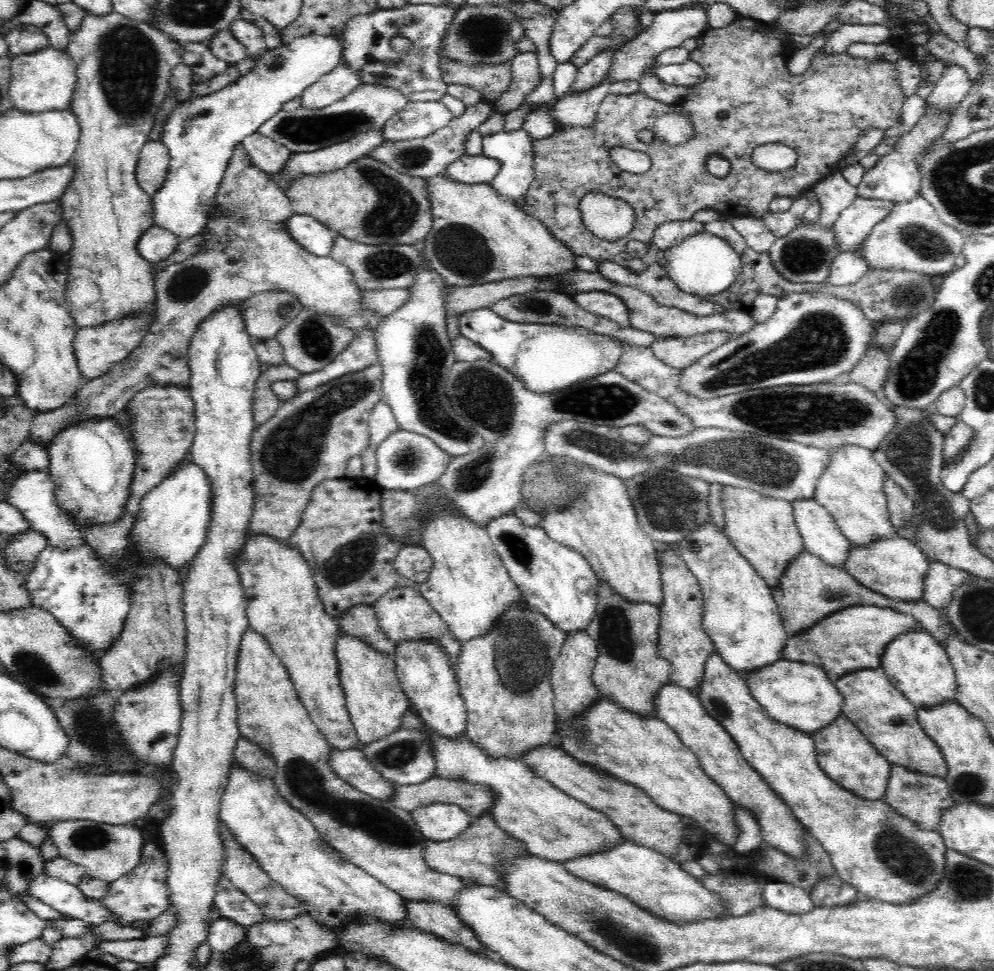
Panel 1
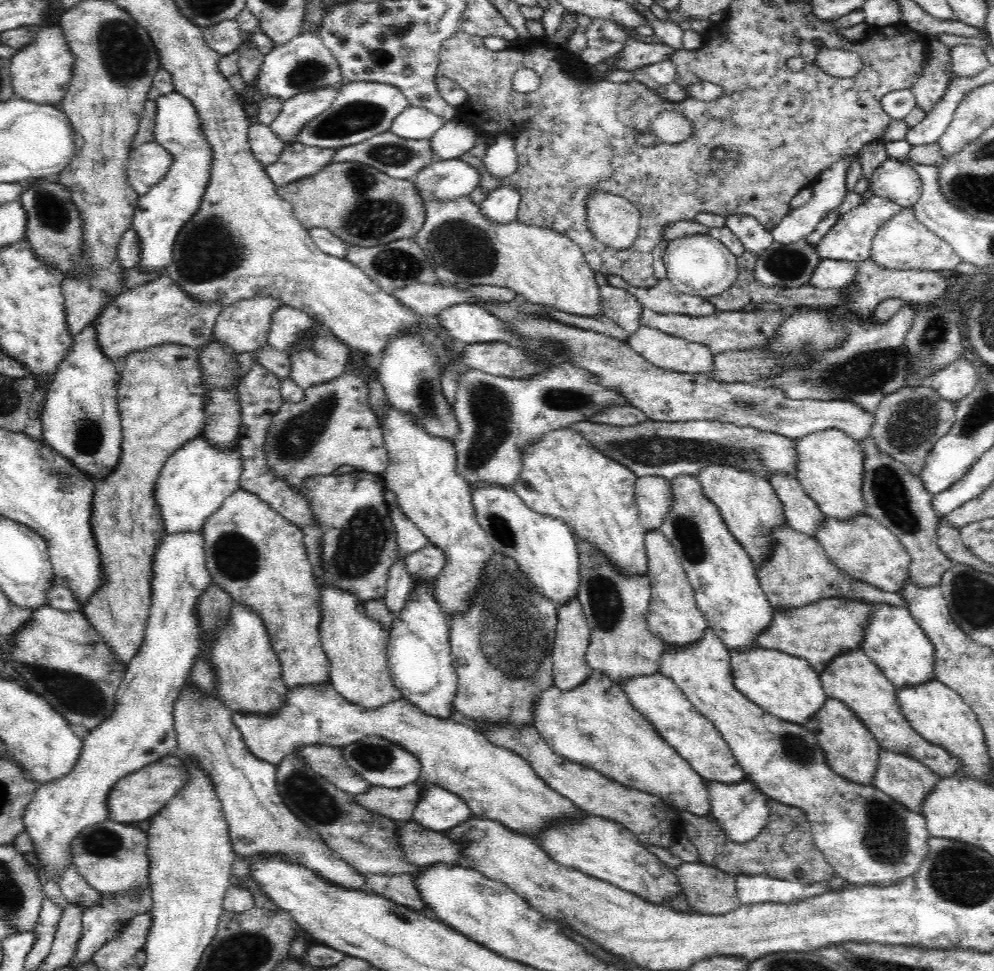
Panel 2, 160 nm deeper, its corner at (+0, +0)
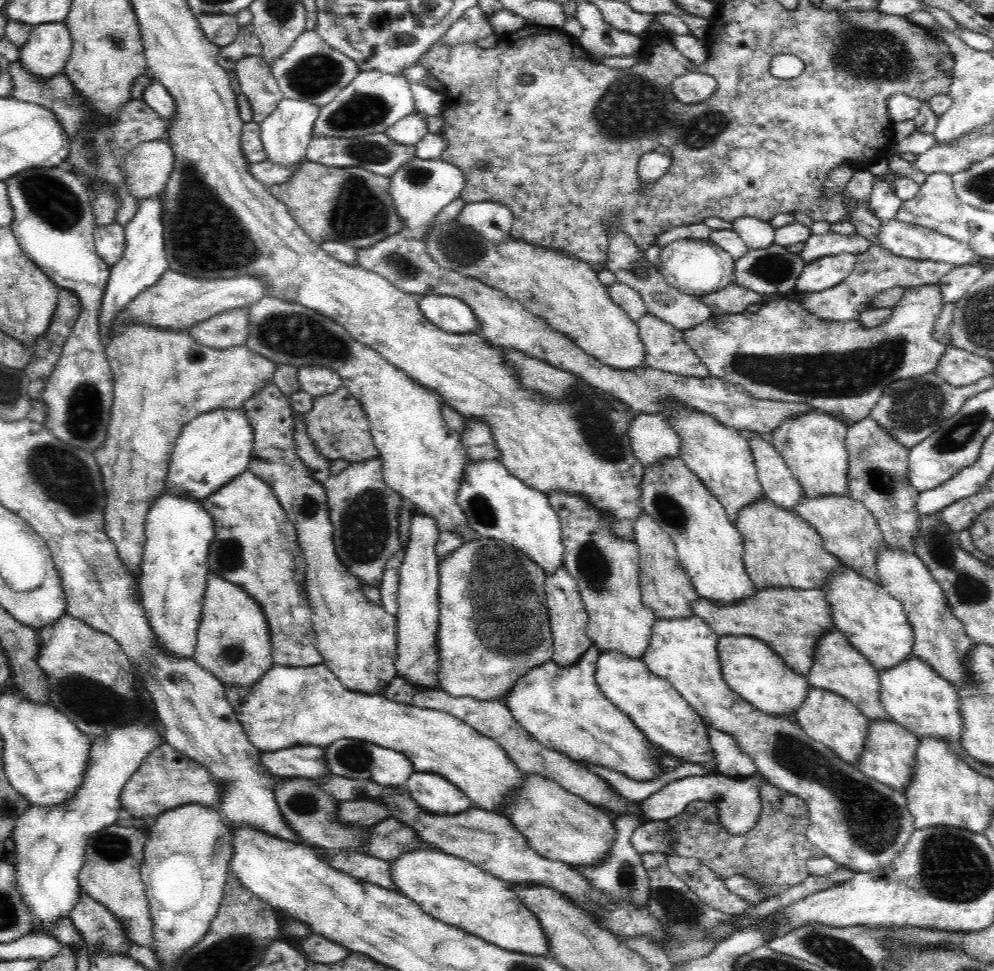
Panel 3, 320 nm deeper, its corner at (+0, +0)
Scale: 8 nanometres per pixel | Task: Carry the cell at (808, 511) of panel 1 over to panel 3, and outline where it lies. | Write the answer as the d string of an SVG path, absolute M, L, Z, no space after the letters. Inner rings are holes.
M746 430L745 434L765 496L780 507L793 510L797 501L805 496L800 483L776 447L765 439L764 433Z

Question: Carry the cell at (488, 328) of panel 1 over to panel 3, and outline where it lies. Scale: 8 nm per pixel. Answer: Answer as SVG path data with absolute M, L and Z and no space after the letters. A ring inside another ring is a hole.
M422 295L418 307L426 319L446 332L477 331L478 319L474 311L455 296Z

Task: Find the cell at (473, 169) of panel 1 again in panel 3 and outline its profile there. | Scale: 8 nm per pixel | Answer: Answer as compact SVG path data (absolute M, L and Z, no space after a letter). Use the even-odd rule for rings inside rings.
M417 157L400 166L388 179L390 201L394 203L396 214L402 219L402 228L408 230L427 225L444 206L460 196L460 190L466 184L464 173L456 166L438 159L425 160Z

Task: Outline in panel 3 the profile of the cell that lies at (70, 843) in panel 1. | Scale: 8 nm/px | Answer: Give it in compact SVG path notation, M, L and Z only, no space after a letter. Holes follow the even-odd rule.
M107 826L94 833L86 845L86 860L79 872L79 883L90 898L102 903L122 923L126 936L140 946L155 941L149 900L141 878L145 842L148 835L136 828Z

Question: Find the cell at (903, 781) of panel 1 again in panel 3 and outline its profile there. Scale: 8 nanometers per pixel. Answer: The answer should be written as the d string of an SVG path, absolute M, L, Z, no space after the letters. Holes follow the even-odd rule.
M868 718L864 748L858 754L856 764L869 778L903 792L904 788L912 781L916 748L918 748L918 736L909 728L891 719Z

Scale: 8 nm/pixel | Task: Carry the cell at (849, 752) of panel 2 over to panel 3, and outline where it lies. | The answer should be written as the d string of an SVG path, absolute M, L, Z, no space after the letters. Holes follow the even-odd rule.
M809 685L806 698L798 706L796 715L797 722L810 738L824 743L846 762L850 764L858 762L858 754L864 748L868 718L852 701L841 694Z

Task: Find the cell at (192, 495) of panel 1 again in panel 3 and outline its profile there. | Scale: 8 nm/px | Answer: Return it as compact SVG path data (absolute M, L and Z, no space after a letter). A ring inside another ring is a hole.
M244 407L214 408L198 414L184 426L177 438L165 482L167 489L189 492L203 502L210 492L218 490L246 470L253 444L253 428Z

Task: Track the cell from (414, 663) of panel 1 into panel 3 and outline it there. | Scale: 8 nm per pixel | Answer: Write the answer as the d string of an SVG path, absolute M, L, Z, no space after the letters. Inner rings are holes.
M408 505L411 512L410 540L405 550L405 558L400 568L398 589L399 611L395 616L398 627L398 650L395 667L397 674L413 684L430 688L439 686L436 679L438 672L438 583L439 559L436 544L440 538L440 527L434 517L416 507Z

